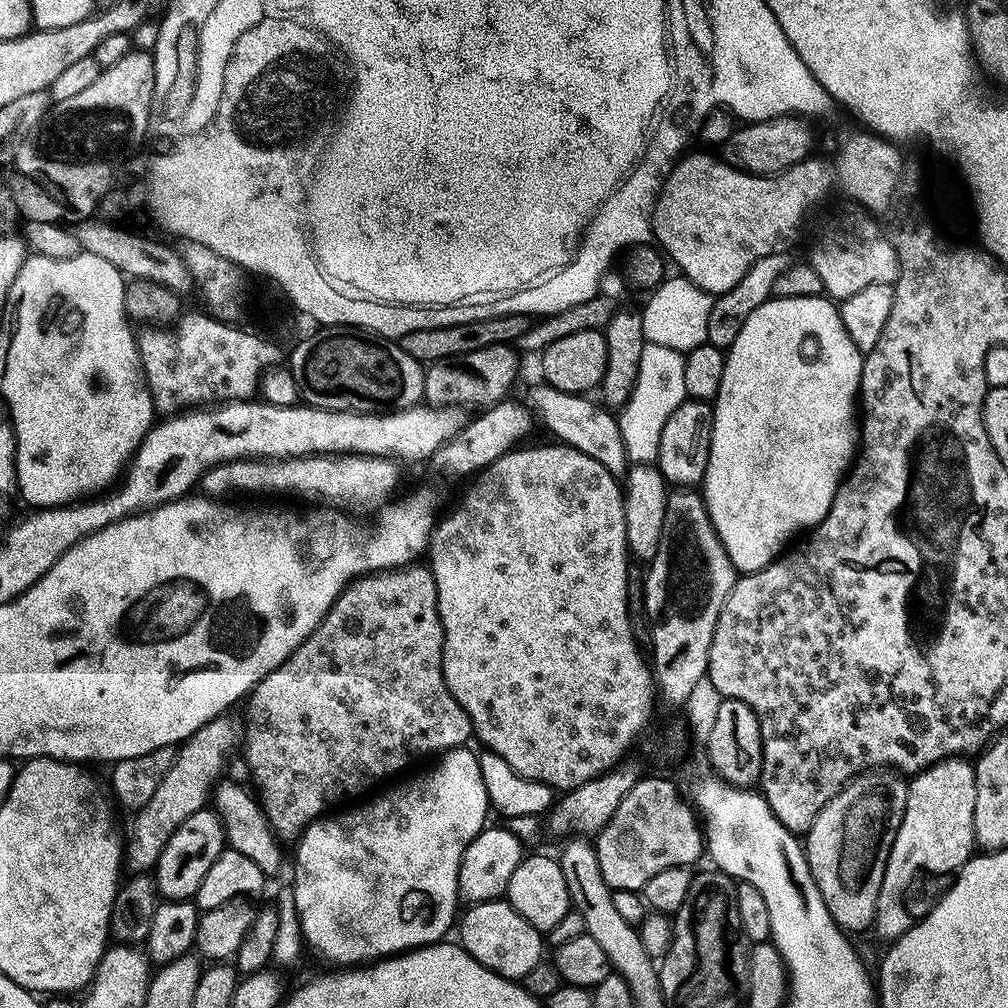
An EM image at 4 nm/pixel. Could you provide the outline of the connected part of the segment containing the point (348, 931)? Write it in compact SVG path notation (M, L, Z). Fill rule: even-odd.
M465 746L463 748L452 748L448 752L443 753L439 757L440 760L436 765L433 766L429 772L424 772L421 776L416 776L413 780L408 780L405 784L396 784L393 786L389 792L384 792L381 796L373 795L371 799L372 801L369 804L360 804L357 803L355 806L357 808L349 807L347 810L337 811L335 814L329 815L327 818L321 818L318 820L312 821L311 824L308 825L307 828L304 829L303 832L300 833L298 837L298 843L295 845L296 848L296 885L292 888L292 898L290 898L291 903L295 905L297 910L297 917L300 919L301 926L301 934L303 936L303 943L307 945L308 948L312 947L314 951L317 952L318 955L321 956L324 960L329 960L329 965L332 966L364 966L369 962L375 962L377 960L383 960L389 956L398 956L401 952L406 952L414 948L422 948L425 944L435 944L437 942L443 941L445 939L444 936L448 932L448 927L453 927L454 921L457 919L458 911L456 912L456 904L458 905L458 897L460 891L458 890L458 870L460 869L460 863L462 862L462 854L466 850L466 846L470 846L470 842L475 838L479 832L484 831L486 827L486 821L484 819L487 818L488 814L490 815L490 807L489 802L487 800L486 787L482 778L482 771L479 765L479 758L475 751L471 752L471 747Z

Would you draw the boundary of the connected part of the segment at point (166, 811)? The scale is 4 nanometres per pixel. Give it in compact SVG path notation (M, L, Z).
M232 714L216 716L206 722L189 740L183 741L175 749L175 760L165 777L158 784L154 796L135 813L136 821L132 824L132 841L126 844L126 864L136 874L148 874L160 860L170 834L198 810L209 803L218 781L225 775L224 756L239 749L242 744L242 724Z

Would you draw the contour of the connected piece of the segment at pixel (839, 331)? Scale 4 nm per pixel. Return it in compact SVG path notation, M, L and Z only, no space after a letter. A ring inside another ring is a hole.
M824 296L814 298L769 298L765 304L758 306L750 318L738 330L738 338L726 350L724 369L722 370L722 386L718 390L712 410L712 441L710 442L710 458L708 469L702 481L704 505L708 508L710 522L730 558L737 573L747 574L765 568L785 551L788 539L799 528L811 530L826 518L830 506L834 502L834 494L850 471L850 465L858 452L858 393L860 391L860 375L864 365L864 356L850 342L850 334L846 334L846 326L842 326L839 307L831 299Z

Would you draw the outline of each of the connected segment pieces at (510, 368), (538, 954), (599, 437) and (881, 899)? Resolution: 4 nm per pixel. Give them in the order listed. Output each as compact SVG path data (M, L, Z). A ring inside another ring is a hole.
M503 344L486 346L486 350L474 350L474 354L429 364L424 370L424 400L434 407L492 408L511 393L508 391L520 372L520 360L521 353L513 345Z
M507 899L483 900L467 910L469 912L465 916L463 913L458 920L458 943L482 966L494 970L494 974L520 982L545 959L545 937L534 926L530 926L526 918L522 918L522 914L518 914L518 910L514 910L514 906Z
M538 382L528 392L526 403L535 419L540 420L553 432L555 439L562 444L568 444L574 450L582 450L582 454L590 454L594 462L602 462L606 470L617 478L623 477L630 467L626 446L623 445L622 430L619 419L608 408L601 406L587 395L566 393L554 386Z
M964 758L940 760L925 772L917 772L908 780L906 810L902 814L894 846L890 846L882 890L878 890L874 932L884 942L897 940L910 927L908 912L904 909L904 891L923 872L933 872L936 876L943 872L952 874L963 868L974 855L976 769L968 763Z

